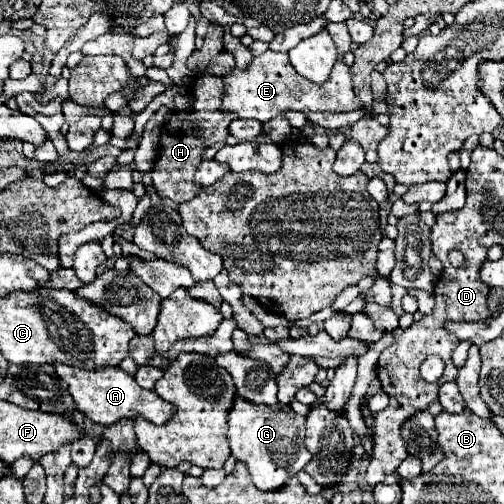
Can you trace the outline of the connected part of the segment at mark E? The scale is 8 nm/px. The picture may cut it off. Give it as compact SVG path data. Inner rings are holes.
M329 22L327 32L339 46L339 58L337 58L333 74L331 74L329 82L325 82L325 86L313 86L313 82L305 82L305 78L301 78L293 70L293 66L289 62L289 54L267 50L265 54L259 56L259 60L255 60L249 66L249 70L243 70L243 72L233 70L229 76L223 78L223 82L225 82L223 114L231 112L237 118L255 118L255 120L267 122L287 110L297 110L297 112L353 112L353 110L359 110L363 102L353 92L349 66L343 62L343 56L351 50L353 40L351 40L345 24Z

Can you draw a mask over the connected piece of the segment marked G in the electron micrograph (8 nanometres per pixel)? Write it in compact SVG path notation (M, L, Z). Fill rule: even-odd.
M235 398L235 404L229 412L229 446L235 460L243 462L253 478L253 484L259 490L275 492L287 484L291 476L295 476L303 466L311 460L311 454L303 446L305 436L305 418L295 414L291 406L253 406L251 402L243 402L243 398Z

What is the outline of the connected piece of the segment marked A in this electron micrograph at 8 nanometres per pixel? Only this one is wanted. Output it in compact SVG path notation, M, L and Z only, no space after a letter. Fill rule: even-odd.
M55 366L55 372L59 378L63 378L69 384L69 392L75 400L75 408L79 412L83 412L89 420L93 420L95 424L101 426L111 426L123 418L131 418L135 420L137 416L161 426L165 422L169 422L175 416L175 406L165 402L163 398L159 398L155 392L141 388L135 378L131 374L127 374L121 368L107 368L107 370L95 370L95 372L87 372L87 370L73 370L71 366Z

